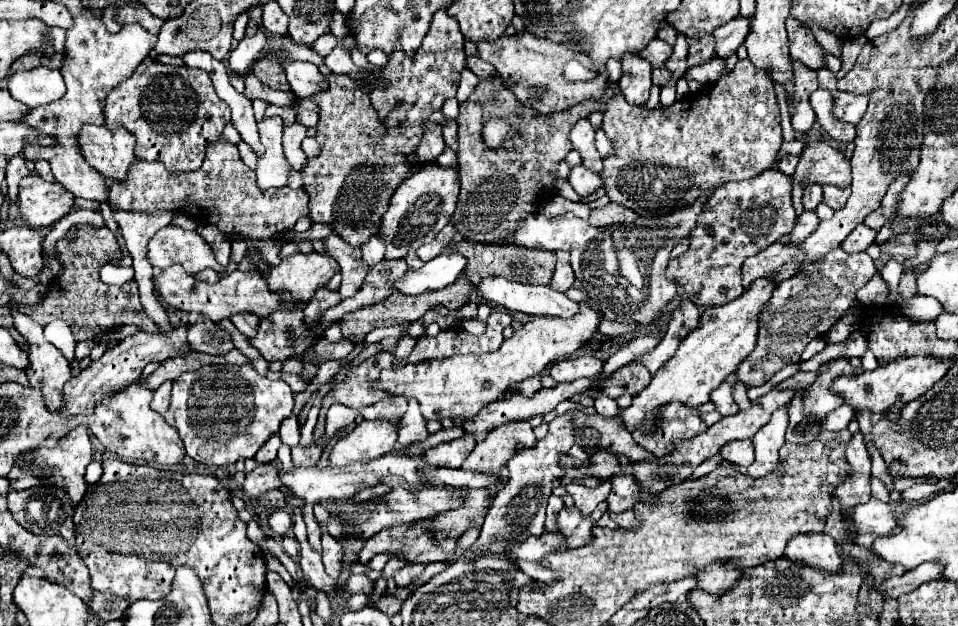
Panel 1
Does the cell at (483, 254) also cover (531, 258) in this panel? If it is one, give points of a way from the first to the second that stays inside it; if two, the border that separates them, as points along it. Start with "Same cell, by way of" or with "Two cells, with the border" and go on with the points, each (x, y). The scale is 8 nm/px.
Same cell, by way of (507, 252)

